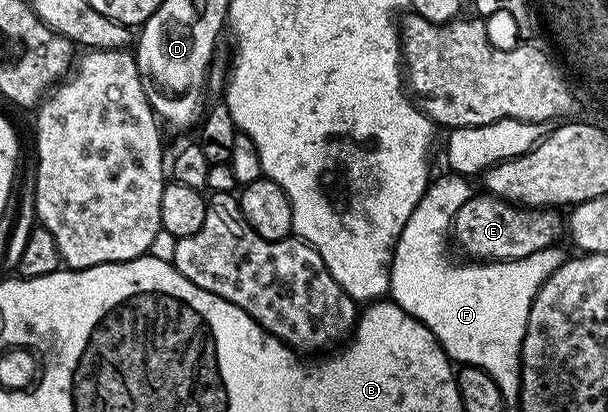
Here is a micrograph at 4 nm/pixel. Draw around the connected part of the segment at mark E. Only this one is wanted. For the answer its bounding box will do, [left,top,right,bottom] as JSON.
[453,195,565,261]

